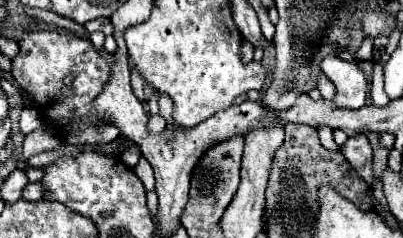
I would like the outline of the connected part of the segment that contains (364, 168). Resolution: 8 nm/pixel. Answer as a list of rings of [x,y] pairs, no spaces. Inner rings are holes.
[[[358,133],[358,135],[350,137],[342,145],[342,153],[348,159],[348,163],[358,171],[358,175],[362,175],[368,185],[372,187],[374,182],[373,149],[368,137],[364,133]]]

